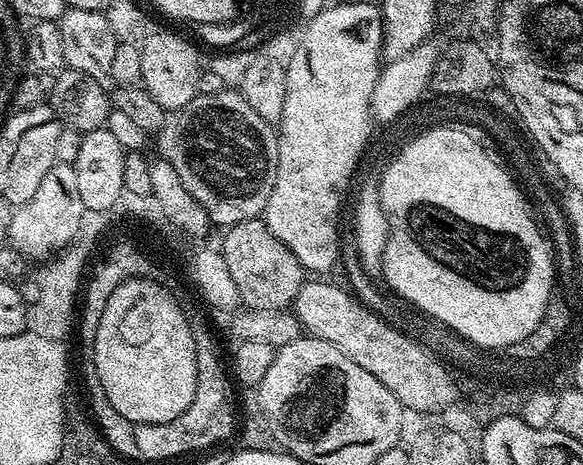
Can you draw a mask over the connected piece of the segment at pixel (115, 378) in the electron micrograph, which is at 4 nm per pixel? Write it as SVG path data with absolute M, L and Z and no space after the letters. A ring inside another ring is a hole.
M129 277L116 288L114 295L110 295L92 348L98 383L102 383L106 399L110 399L110 407L114 407L118 415L126 415L135 426L178 419L178 415L194 403L194 391L198 387L198 359L188 313L159 280L151 281L150 277Z

